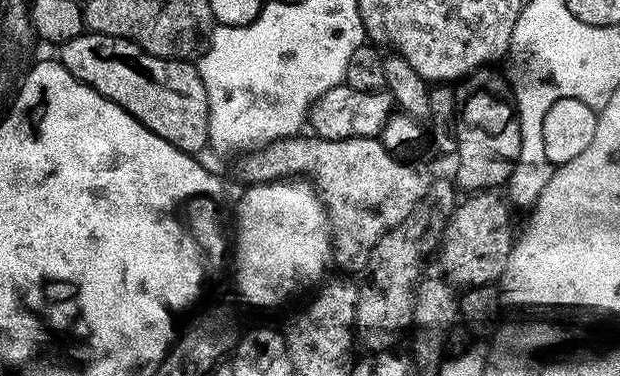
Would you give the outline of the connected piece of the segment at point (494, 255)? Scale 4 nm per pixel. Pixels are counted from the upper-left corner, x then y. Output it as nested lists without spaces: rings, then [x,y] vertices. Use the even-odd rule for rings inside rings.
[[[473,195],[451,223],[453,233],[442,258],[452,282],[471,287],[493,284],[507,272],[516,248],[514,223],[508,203],[500,196]]]

